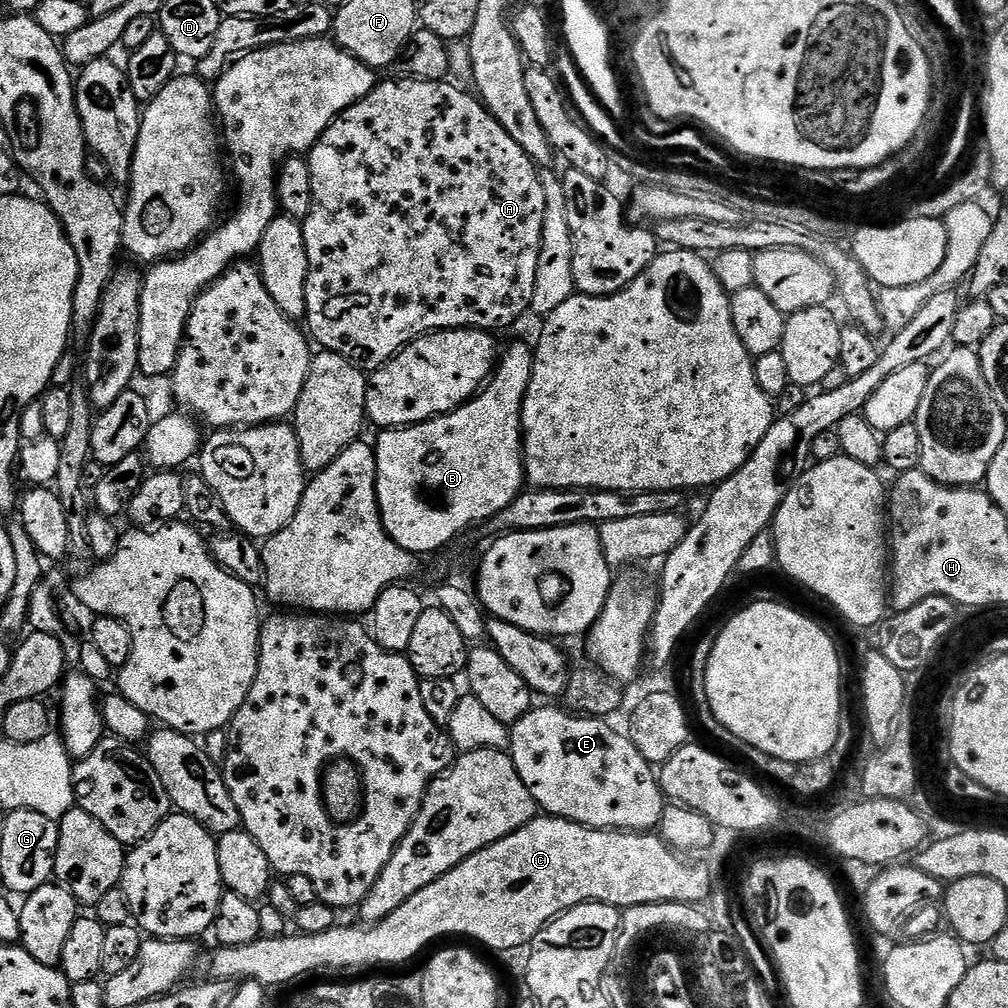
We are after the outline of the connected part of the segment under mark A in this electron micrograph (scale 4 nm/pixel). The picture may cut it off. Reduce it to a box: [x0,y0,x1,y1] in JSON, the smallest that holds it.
[302,79,545,370]

